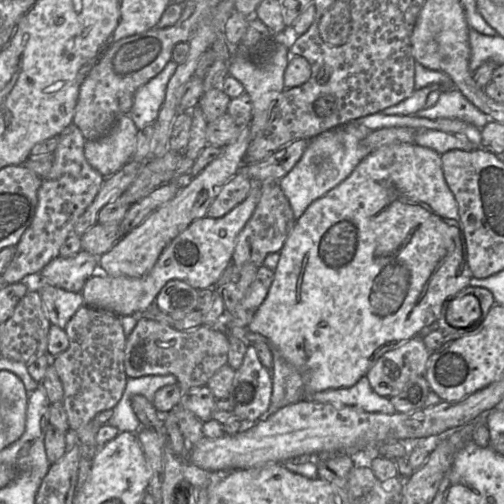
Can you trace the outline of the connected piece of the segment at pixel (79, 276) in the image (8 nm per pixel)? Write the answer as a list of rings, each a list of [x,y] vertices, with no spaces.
[[[80,250],[71,257],[51,260],[38,274],[37,280],[70,292],[81,292],[86,281],[98,270],[97,256]]]

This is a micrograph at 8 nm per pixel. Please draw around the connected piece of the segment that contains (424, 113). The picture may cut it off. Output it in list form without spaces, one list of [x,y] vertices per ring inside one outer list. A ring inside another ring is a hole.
[[[454,86],[443,89],[434,106],[422,109],[413,116],[428,119],[459,119],[469,122],[480,129],[488,122],[493,121],[488,114],[479,110]]]

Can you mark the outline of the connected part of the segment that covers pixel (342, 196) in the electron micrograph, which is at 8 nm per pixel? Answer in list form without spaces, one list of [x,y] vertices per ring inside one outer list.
[[[416,143],[385,145],[367,155],[343,182],[307,207],[302,216],[296,220],[280,250],[274,279],[252,321],[245,328],[226,322],[224,329],[230,336],[243,336],[244,339],[248,333],[259,333],[268,338],[284,359],[302,373],[308,392],[347,388],[366,376],[369,369],[385,352],[410,340],[422,328],[438,321],[446,298],[469,286],[472,277],[474,276],[468,265],[458,204],[445,181],[441,155]]]

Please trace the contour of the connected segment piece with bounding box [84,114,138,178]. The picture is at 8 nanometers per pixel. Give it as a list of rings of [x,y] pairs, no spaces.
[[[121,114],[107,135],[85,142],[84,155],[87,162],[105,178],[113,175],[132,159],[137,132],[132,119]]]

